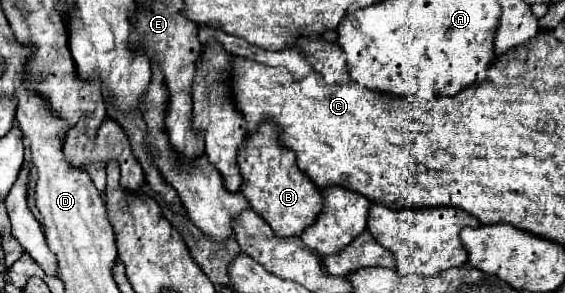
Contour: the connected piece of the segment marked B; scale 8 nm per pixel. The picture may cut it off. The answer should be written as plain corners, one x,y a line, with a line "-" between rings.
263,123
255,135
249,135
243,141
237,165
243,177
241,193
249,199
251,209
265,219
275,235
299,237
323,211
321,191
299,171
295,165
295,153
279,143
275,125

